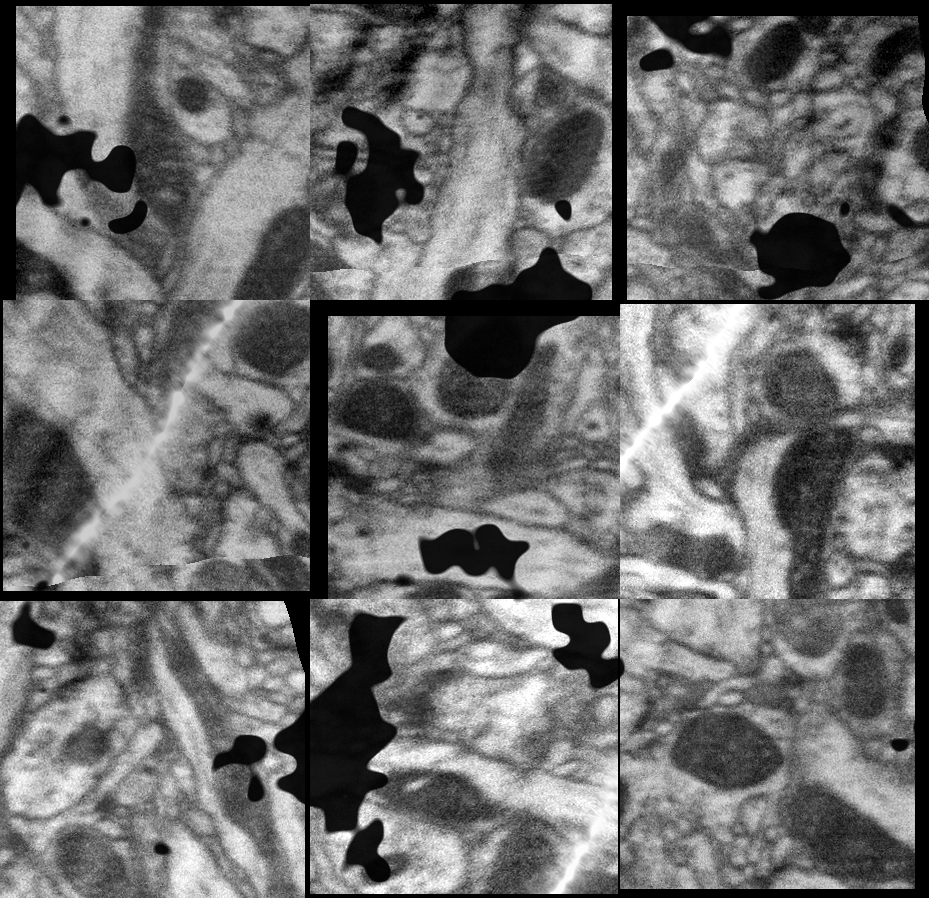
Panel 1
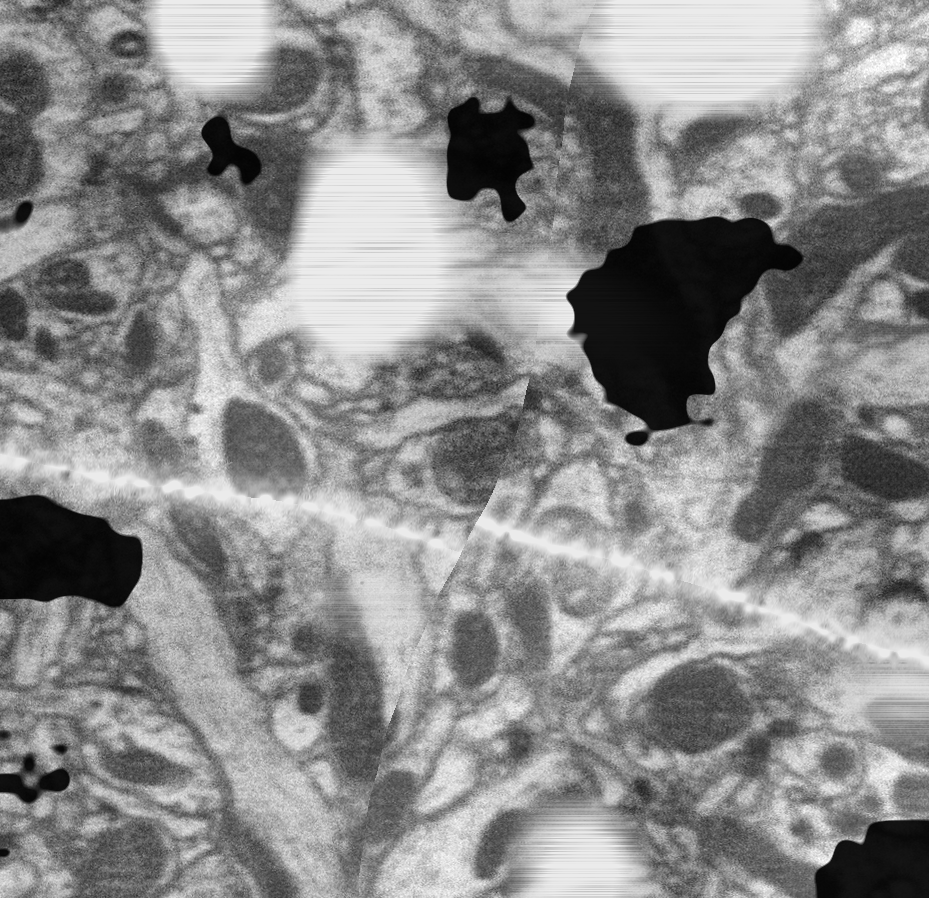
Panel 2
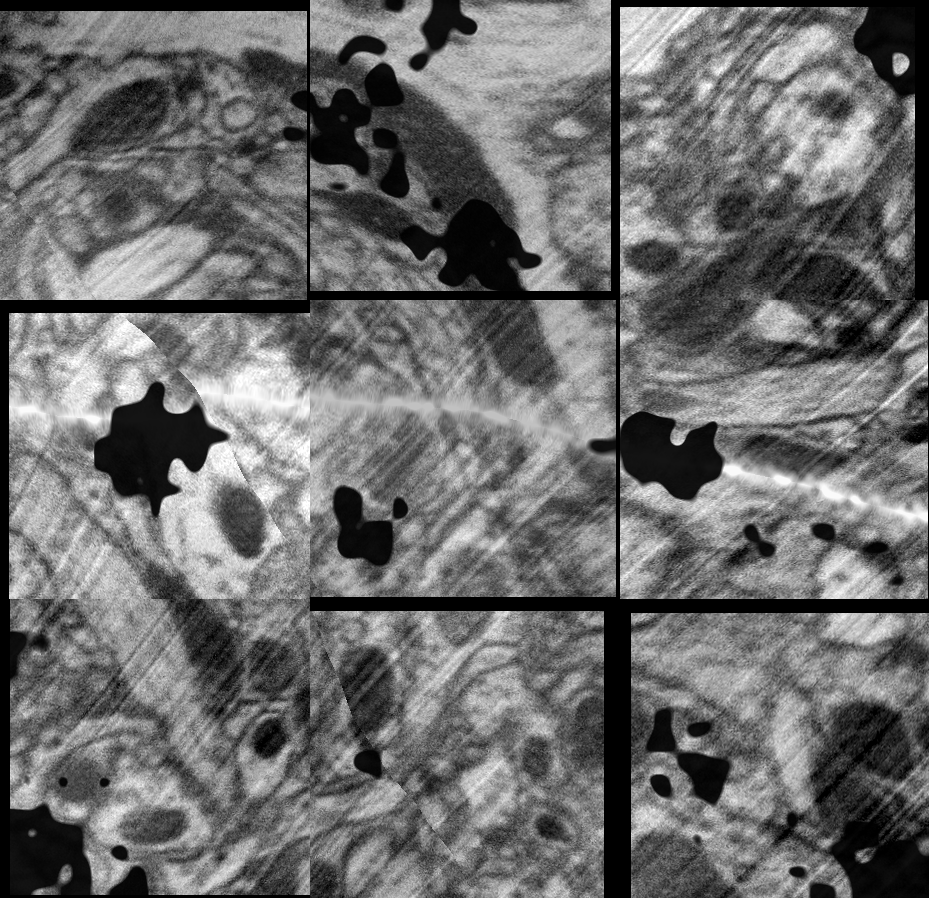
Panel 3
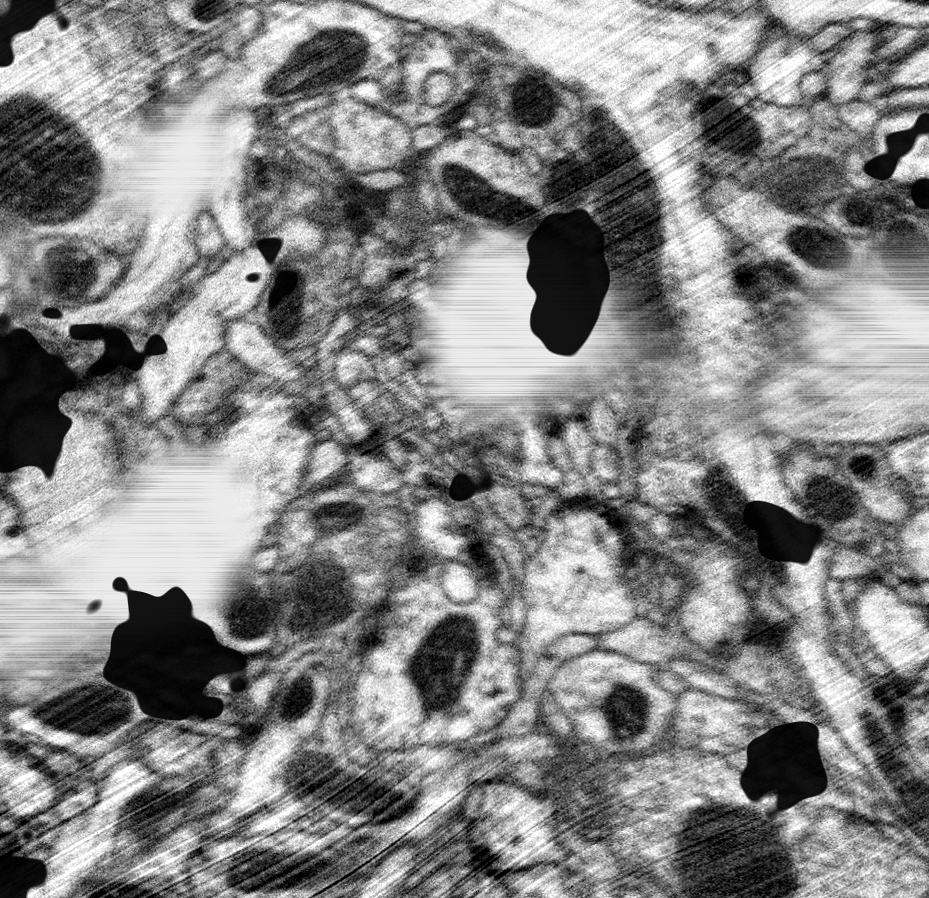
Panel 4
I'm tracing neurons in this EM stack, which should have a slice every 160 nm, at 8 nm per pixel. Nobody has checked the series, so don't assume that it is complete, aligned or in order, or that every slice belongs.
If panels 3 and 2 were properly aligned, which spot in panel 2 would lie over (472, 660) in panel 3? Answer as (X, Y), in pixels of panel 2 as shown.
(591, 627)

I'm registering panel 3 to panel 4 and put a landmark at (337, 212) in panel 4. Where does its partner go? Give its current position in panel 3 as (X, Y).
(177, 239)

